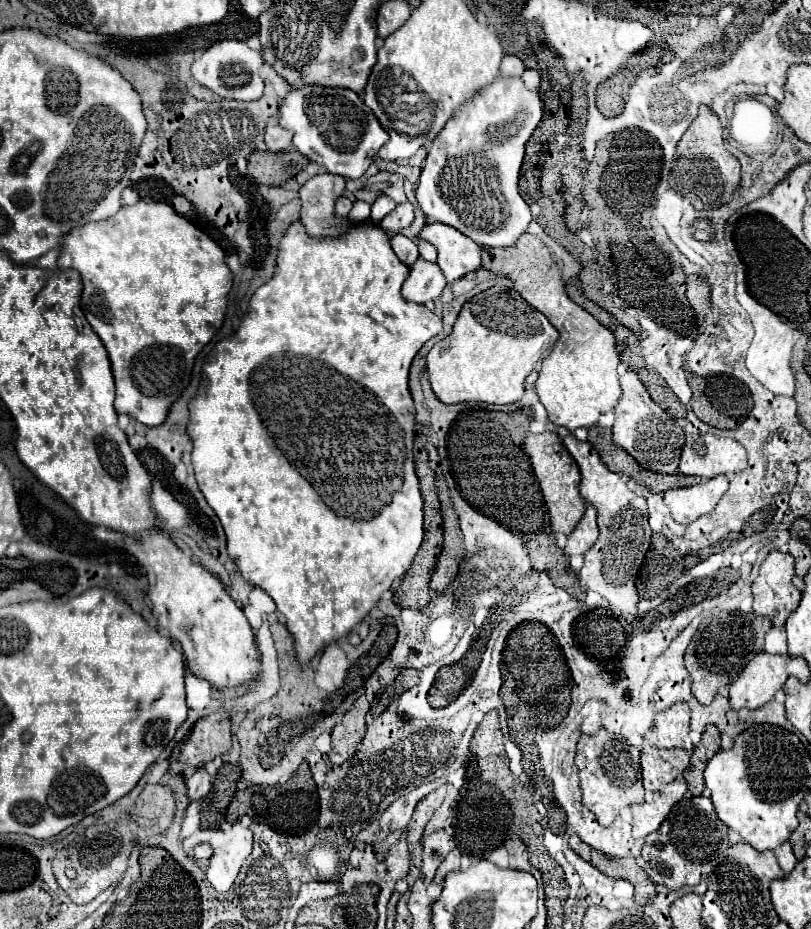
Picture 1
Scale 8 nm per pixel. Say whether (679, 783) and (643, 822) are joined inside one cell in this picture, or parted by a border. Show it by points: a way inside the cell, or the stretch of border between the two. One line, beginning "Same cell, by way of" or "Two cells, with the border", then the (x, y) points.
Same cell, by way of (663, 807)

